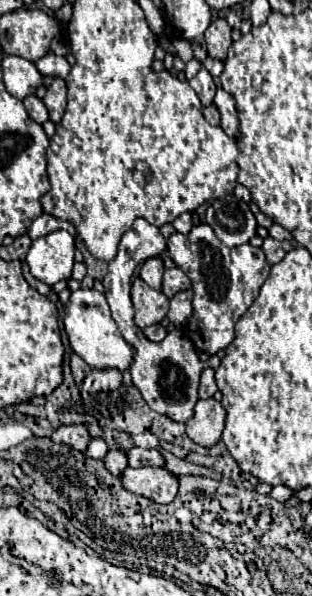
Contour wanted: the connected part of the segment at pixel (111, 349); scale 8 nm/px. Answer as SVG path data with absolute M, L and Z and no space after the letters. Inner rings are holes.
M77 289L71 293L69 303L65 305L63 327L69 337L73 351L91 367L91 369L121 369L125 371L133 359L133 347L125 343L117 323L111 319L111 311L103 293L95 289Z

